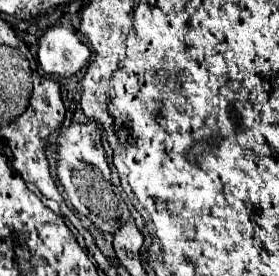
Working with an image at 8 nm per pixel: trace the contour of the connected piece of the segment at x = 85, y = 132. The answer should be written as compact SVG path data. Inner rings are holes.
M96 121L88 123L76 123L70 125L64 133L58 137L58 179L72 203L72 207L88 217L94 227L102 229L108 235L114 235L116 229L132 221L130 207L126 201L116 193L116 187L112 183L112 171L106 159L106 151L102 147L100 139L100 127Z

